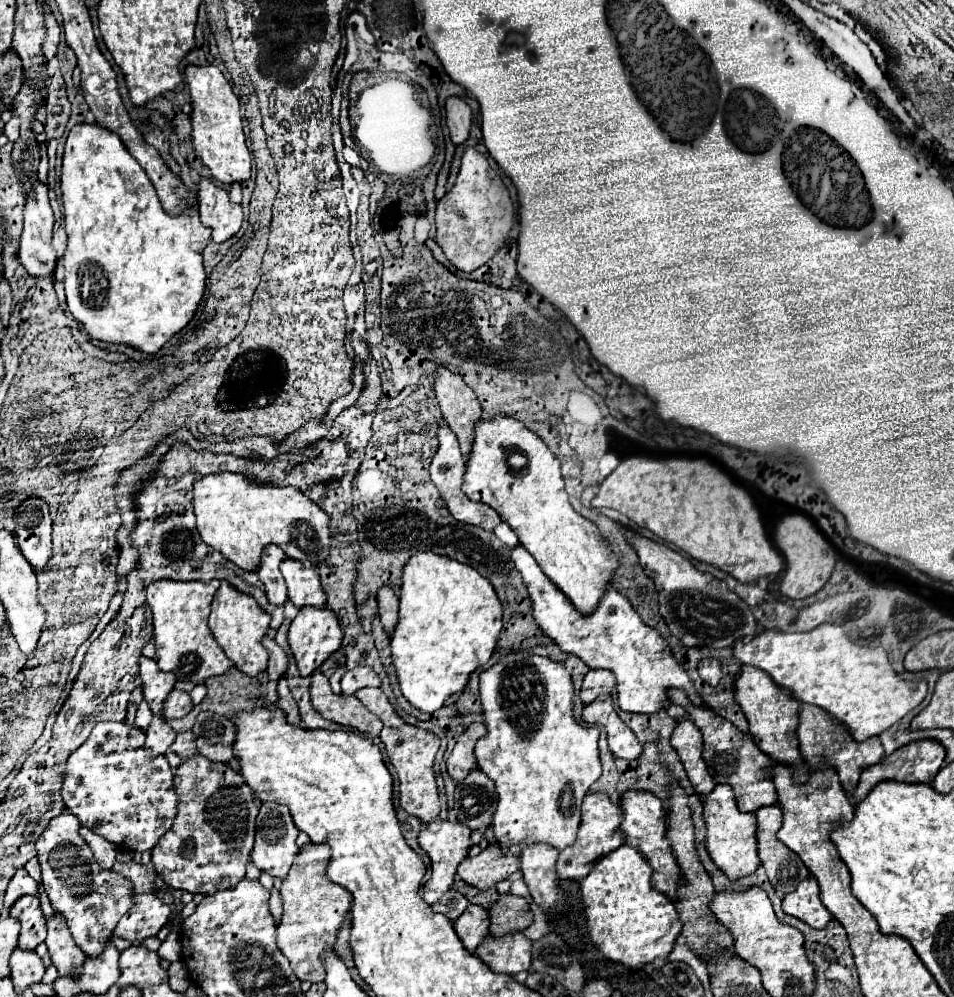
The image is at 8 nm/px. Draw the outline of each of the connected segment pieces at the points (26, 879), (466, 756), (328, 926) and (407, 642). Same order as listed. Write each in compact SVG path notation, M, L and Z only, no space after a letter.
M18 869L16 875L12 877L10 885L8 885L8 891L6 891L6 899L4 899L4 907L10 909L20 897L24 895L34 895L34 897L40 897L38 893L38 883L26 873L26 869Z
M472 723L460 737L458 743L448 757L448 773L454 781L464 781L464 777L470 773L470 769L476 769L476 757L474 757L474 745L480 737L486 735L486 725L484 723Z
M290 871L282 883L282 903L284 903L284 917L278 925L278 949L290 961L294 973L300 981L324 981L324 949L332 949L336 943L336 933L344 927L346 915L352 909L352 895L328 881L326 871Z
M416 553L404 567L400 587L400 621L392 635L392 661L398 673L404 697L420 711L434 713L448 703L452 695L460 695L470 675L492 657L502 629L502 605L494 587L476 569L436 553Z

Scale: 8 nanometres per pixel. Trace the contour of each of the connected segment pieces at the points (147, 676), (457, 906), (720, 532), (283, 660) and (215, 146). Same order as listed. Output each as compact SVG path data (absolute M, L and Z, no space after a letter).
M142 657L140 659L140 677L142 677L142 689L144 699L148 701L154 715L164 715L164 701L168 699L168 693L174 689L176 677L172 673L164 673L158 669L154 659Z
M452 889L450 893L444 893L444 895L442 895L442 901L438 901L436 905L432 905L434 911L446 915L446 917L452 919L452 921L456 921L456 919L464 913L466 907L468 907L466 897L462 897L462 895L460 895L458 891L454 891L454 889Z
M638 455L622 459L600 485L592 507L610 507L624 513L662 541L676 545L696 561L732 575L740 583L756 583L760 577L778 575L784 567L784 559L774 549L748 491L706 459L652 459Z
M264 637L264 647L270 651L270 661L268 661L268 679L270 681L280 681L280 677L286 673L288 669L288 657L286 653L270 639L270 637Z
M186 67L186 83L192 97L192 137L196 155L212 171L212 175L226 183L244 183L250 179L250 151L246 147L246 137L242 131L240 101L234 95L230 83L220 73L218 67Z

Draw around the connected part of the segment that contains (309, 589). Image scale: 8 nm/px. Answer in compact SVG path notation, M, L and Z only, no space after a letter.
M286 559L280 565L280 571L288 585L288 597L298 609L302 609L306 605L312 605L312 607L326 605L326 593L322 589L320 575L316 573L314 565L308 567L300 561Z

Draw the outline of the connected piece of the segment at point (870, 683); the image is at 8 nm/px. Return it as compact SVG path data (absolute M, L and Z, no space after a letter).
M820 625L808 633L760 631L750 643L736 641L732 649L738 661L766 671L772 681L790 691L794 699L818 705L832 715L834 721L846 725L854 741L880 735L926 697L924 681L900 679L884 649L854 645L840 625Z

